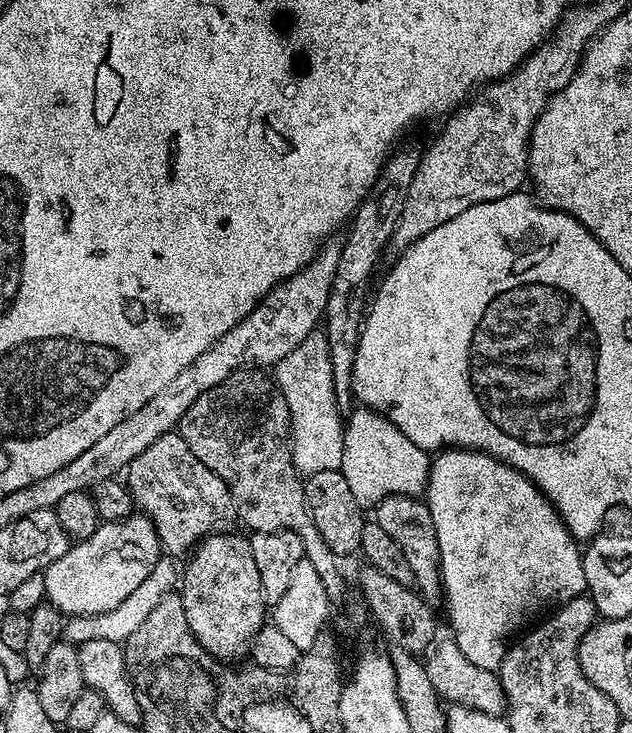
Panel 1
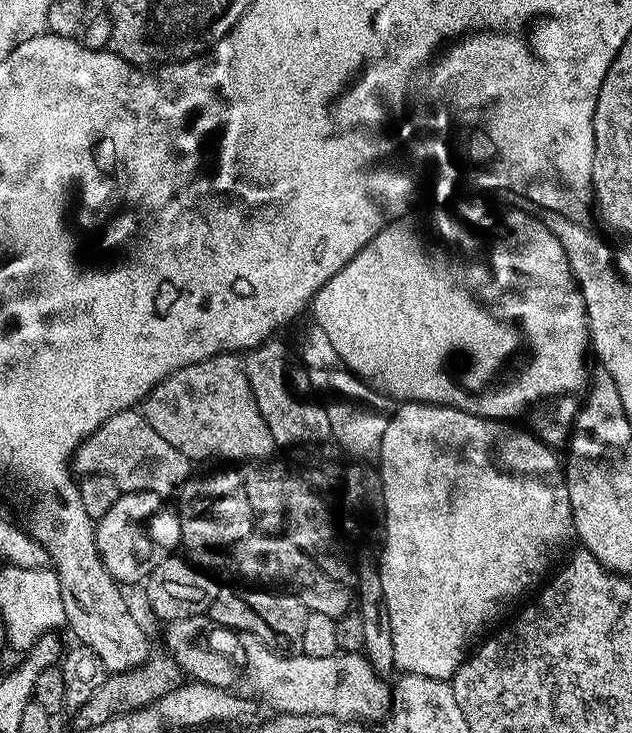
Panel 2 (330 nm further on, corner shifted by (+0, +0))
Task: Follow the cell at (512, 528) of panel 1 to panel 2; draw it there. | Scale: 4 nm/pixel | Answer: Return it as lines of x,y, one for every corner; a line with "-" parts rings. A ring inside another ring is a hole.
404,402
393,411
390,426
386,426
386,434
382,434
378,457
384,487
384,553
379,553
378,563
382,594
386,598
386,610
390,614
390,634
394,638
394,662
401,673
422,674
422,678
451,681
453,674
468,659
477,641
489,631
488,620
496,621
496,616
500,616
500,612
504,612
504,608
512,604
512,596
520,596
520,592
524,592
528,584
535,584
540,588
536,583
536,576
540,576
540,572
551,577
565,563
573,547
571,544
574,543
570,495
561,457
556,457
552,452
555,451
549,445
512,422
487,420
457,408
444,408
441,404
-
488,564
500,564
500,572
488,572

